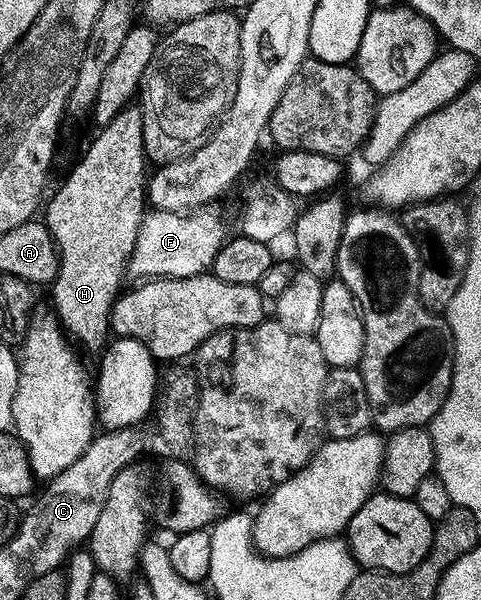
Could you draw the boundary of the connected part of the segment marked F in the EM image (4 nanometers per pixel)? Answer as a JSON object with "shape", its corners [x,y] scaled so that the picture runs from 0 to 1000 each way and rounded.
{"shape":[[[449,337],[432,338],[387,355],[331,347],[306,352],[266,437],[268,462],[281,467],[393,463],[439,448],[474,393],[455,343]]]}

